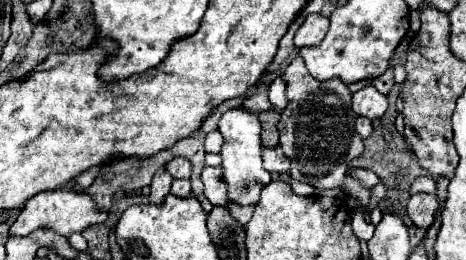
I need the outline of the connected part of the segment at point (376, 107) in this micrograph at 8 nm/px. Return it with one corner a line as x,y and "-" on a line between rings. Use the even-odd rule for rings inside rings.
364,88
354,92
352,96
352,110
358,116
366,118
380,118
388,108
388,100
384,94
380,94
376,88

